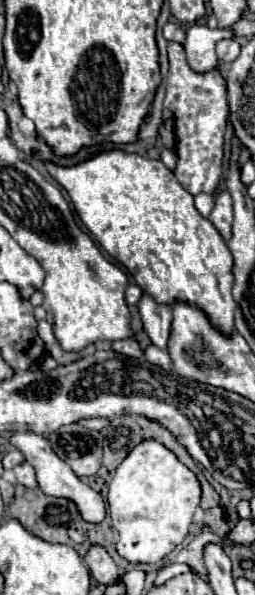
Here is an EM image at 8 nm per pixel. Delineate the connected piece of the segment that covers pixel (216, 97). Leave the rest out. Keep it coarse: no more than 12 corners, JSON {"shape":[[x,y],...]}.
{"shape":[[168,43],[164,107],[174,117],[174,175],[216,193],[228,117],[220,71],[194,73]]}

